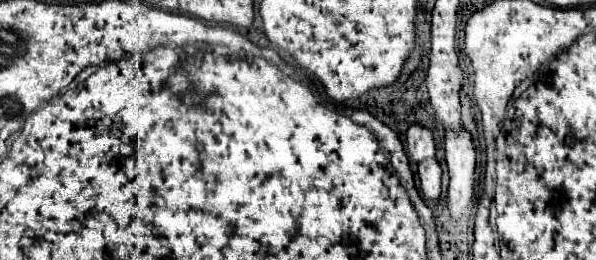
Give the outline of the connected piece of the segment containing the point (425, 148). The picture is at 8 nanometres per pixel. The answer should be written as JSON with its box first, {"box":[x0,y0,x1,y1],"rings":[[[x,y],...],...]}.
{"box":[406,125,434,163],"rings":[[[412,125],[406,131],[406,153],[412,161],[420,163],[428,157],[434,157],[434,139],[432,139],[432,131],[422,127],[422,125]]]}

